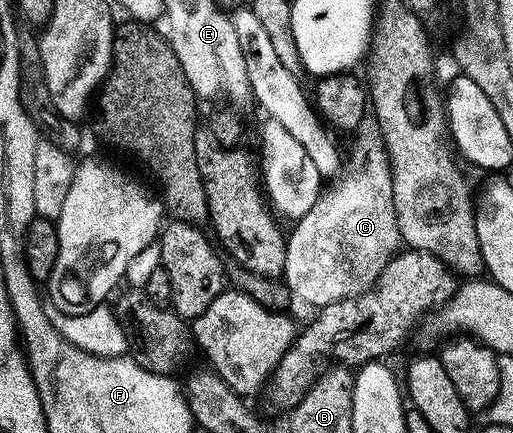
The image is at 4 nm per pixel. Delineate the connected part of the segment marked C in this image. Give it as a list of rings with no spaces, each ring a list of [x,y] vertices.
[[[365,114],[355,133],[350,152],[345,155],[332,190],[325,189],[305,217],[297,219],[296,228],[287,235],[283,279],[297,301],[319,308],[353,298],[372,289],[389,260],[401,247],[397,210],[394,208],[392,168],[388,162],[381,126],[374,114]]]

